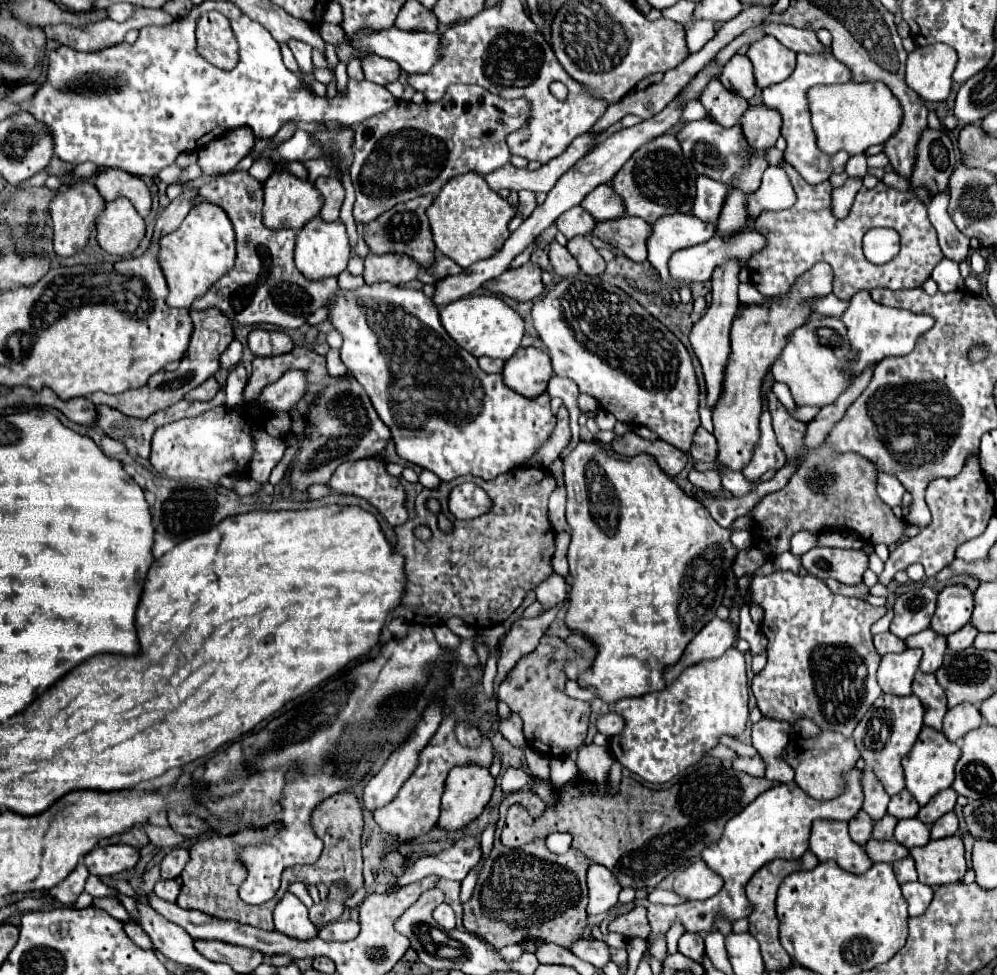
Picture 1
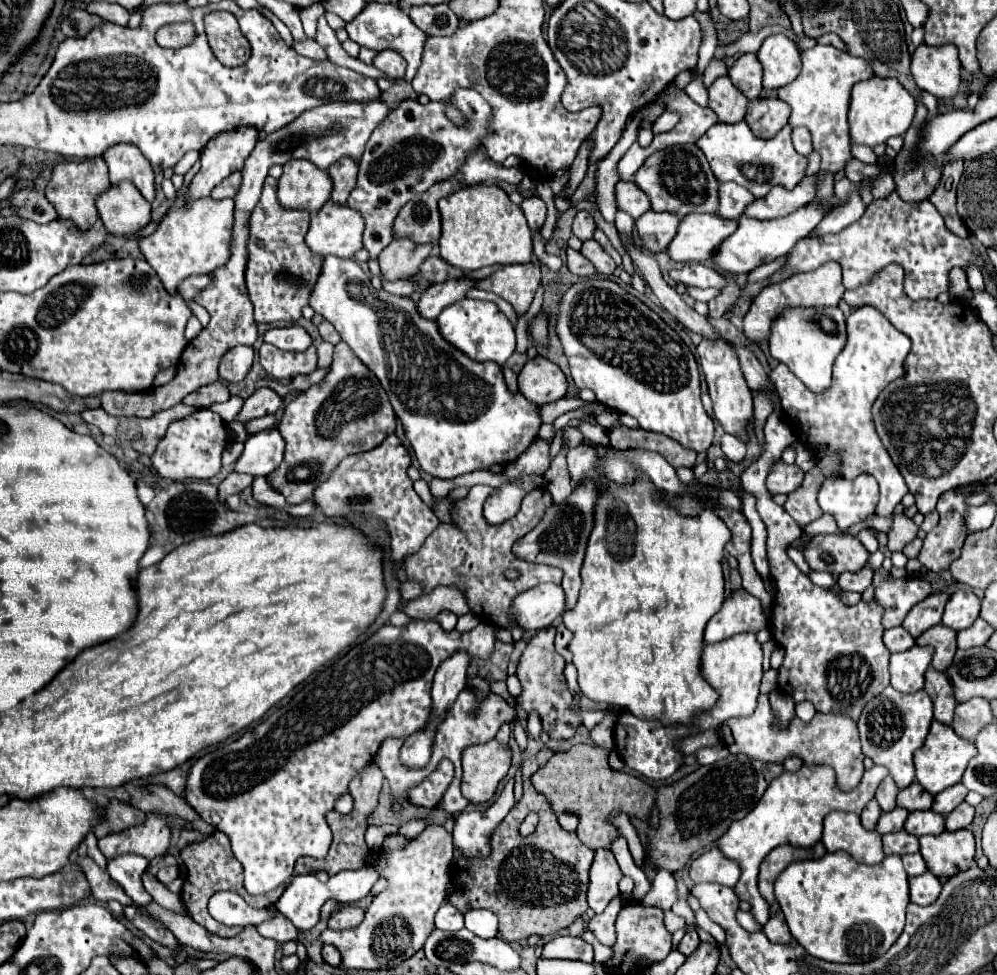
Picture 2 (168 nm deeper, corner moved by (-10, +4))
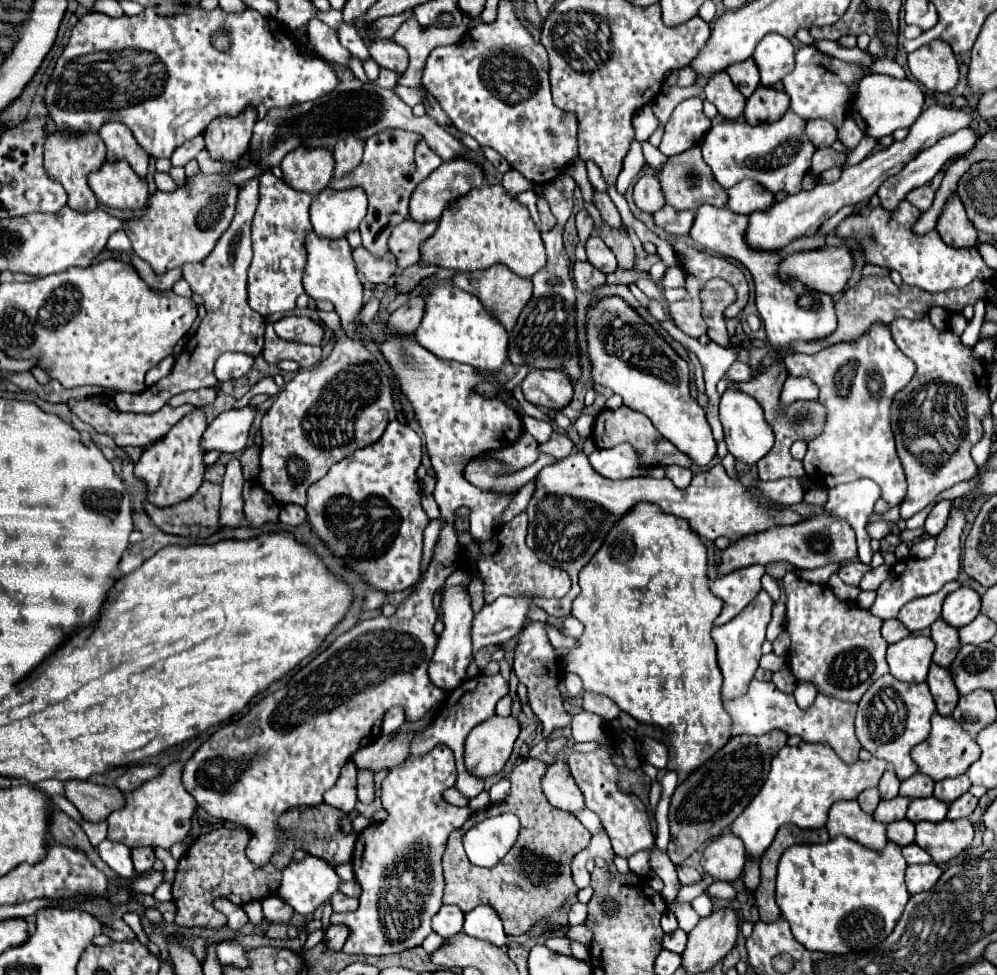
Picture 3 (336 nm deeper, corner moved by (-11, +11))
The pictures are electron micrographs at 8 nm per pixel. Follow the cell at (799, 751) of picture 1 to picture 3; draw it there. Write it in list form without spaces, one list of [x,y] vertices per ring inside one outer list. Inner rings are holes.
[[[753,678],[743,696],[733,698],[733,700],[723,700],[723,706],[733,718],[733,734],[761,736],[763,732],[771,732],[773,728],[779,728],[785,734],[801,736],[805,742],[829,744],[835,750],[835,754],[847,764],[853,764],[859,758],[861,744],[859,744],[859,740],[855,736],[855,728],[853,728],[853,716],[857,712],[857,704],[841,702],[837,698],[819,694],[807,710],[801,710],[797,706],[793,694],[785,694],[785,692],[777,690],[773,682],[761,682],[761,680]]]

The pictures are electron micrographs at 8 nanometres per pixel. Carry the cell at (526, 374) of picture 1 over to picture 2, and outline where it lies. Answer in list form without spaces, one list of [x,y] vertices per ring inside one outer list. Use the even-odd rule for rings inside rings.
[[[536,355],[528,359],[518,373],[518,389],[528,401],[546,405],[566,395],[566,375],[544,355]]]

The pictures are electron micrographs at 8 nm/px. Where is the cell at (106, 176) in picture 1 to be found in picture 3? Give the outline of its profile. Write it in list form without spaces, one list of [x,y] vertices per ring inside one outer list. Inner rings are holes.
[[[109,122],[109,124],[105,124],[105,128],[99,130],[99,136],[103,138],[103,142],[107,146],[107,160],[109,162],[127,160],[131,164],[131,168],[141,178],[145,178],[147,166],[149,166],[149,156],[137,144],[137,140],[133,140],[133,134],[129,132],[129,128],[125,128],[125,124]]]

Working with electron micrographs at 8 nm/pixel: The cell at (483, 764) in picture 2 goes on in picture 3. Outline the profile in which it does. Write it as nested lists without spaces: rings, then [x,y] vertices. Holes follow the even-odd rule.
[[[491,716],[477,724],[465,742],[465,766],[481,778],[499,772],[519,736],[519,720],[515,716]]]

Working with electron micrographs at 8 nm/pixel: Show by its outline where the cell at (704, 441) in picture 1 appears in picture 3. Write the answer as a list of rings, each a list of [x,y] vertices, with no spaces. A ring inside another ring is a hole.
[[[667,466],[665,476],[677,486],[677,488],[685,488],[691,482],[691,470],[681,468],[681,466]]]

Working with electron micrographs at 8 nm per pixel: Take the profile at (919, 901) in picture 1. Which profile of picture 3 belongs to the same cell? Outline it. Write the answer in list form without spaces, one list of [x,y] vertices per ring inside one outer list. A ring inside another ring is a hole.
[[[935,862],[929,864],[917,864],[917,866],[907,866],[905,872],[905,882],[909,894],[919,894],[929,890],[941,876],[941,868]]]

